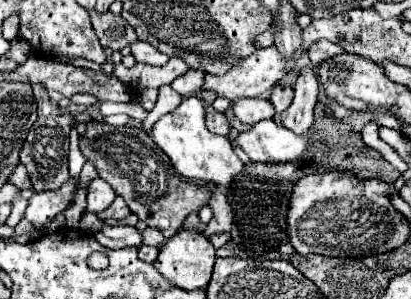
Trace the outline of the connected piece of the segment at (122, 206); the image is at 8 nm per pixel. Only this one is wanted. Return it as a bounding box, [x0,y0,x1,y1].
[98,196,130,220]

